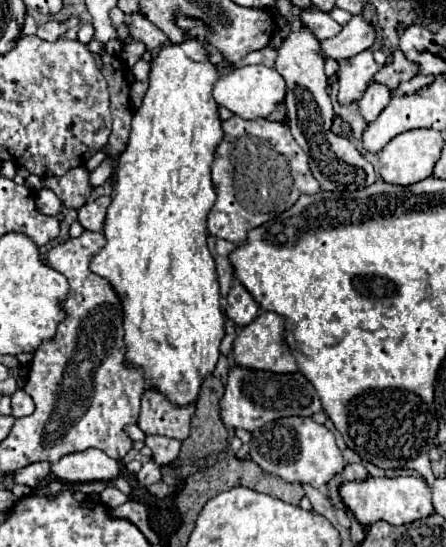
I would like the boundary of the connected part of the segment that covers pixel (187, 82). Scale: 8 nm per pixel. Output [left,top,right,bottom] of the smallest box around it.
[91,16,225,404]

